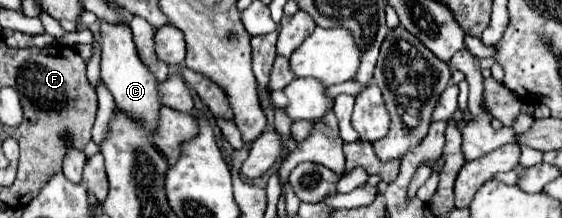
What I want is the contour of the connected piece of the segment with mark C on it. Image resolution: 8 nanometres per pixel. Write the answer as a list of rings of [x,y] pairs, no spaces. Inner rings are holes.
[[[101,21],[99,27],[99,45],[101,45],[101,79],[115,97],[115,103],[129,113],[129,117],[135,117],[137,121],[145,121],[147,131],[157,125],[157,109],[161,107],[157,97],[157,81],[149,73],[149,69],[143,65],[143,61],[137,55],[131,29],[127,23],[107,23]]]

